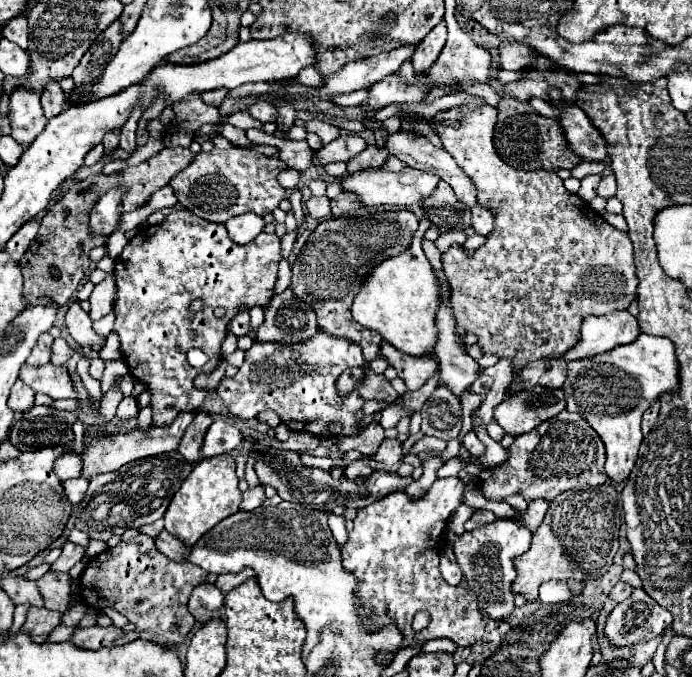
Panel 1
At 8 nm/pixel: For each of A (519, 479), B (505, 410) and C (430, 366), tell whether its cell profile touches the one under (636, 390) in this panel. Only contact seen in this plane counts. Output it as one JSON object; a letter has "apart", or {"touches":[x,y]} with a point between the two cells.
{"A":{"touches":[598,435]},"B":{"touches":[564,397]},"C":"apart"}

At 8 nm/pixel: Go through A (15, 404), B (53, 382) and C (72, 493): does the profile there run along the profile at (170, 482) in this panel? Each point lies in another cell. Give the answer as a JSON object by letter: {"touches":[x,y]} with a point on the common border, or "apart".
{"A":"apart","B":"apart","C":{"touches":[84,493]}}

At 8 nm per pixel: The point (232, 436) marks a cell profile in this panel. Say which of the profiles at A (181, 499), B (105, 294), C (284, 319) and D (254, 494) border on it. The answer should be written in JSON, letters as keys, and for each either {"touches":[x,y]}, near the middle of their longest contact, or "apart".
{"A":{"touches":[218,454]},"B":"apart","C":"apart","D":"apart"}

